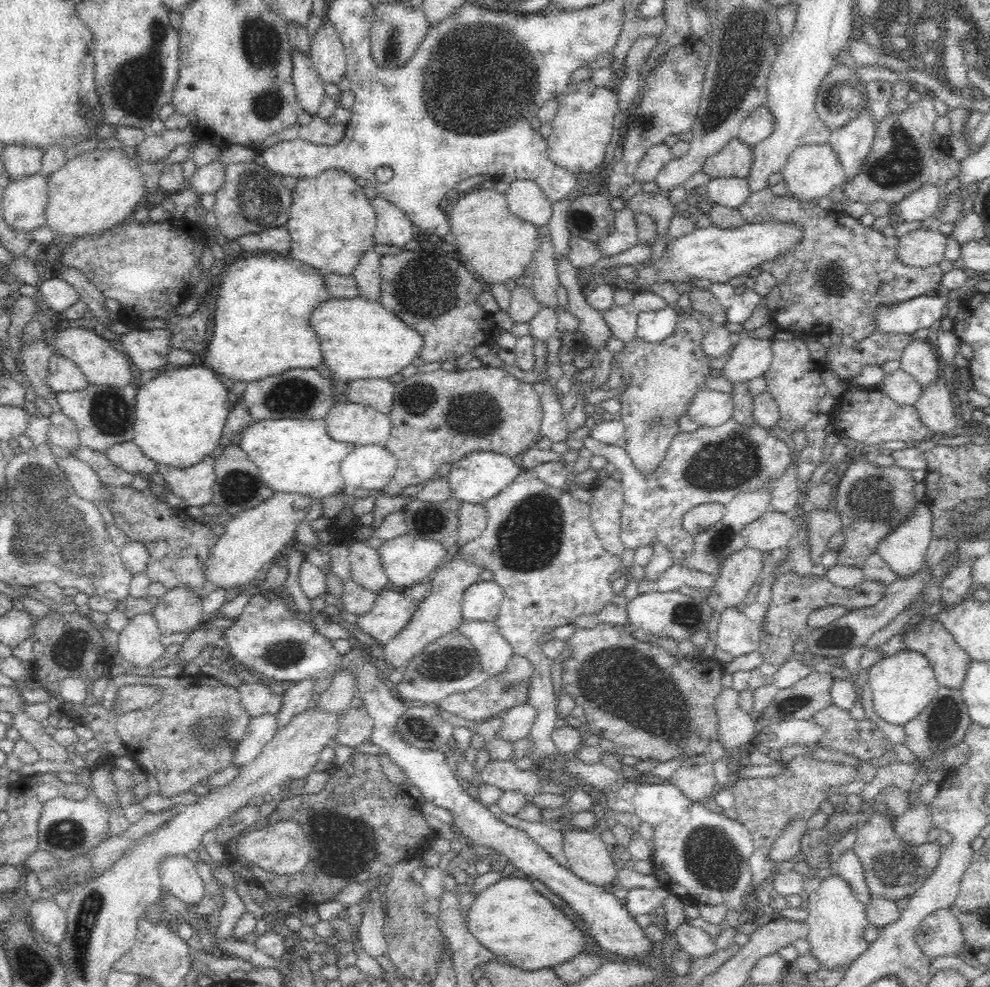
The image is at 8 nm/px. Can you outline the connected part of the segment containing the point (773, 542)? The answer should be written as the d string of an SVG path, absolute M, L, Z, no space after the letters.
M766 511L760 518L747 524L741 532L746 546L761 552L787 549L796 526L790 514Z

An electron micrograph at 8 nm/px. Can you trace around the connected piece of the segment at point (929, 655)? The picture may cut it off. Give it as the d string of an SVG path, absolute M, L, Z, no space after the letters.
M924 617L922 621L911 630L902 634L904 648L918 651L924 655L932 665L936 680L940 687L959 689L964 682L966 668L971 658L960 648L960 645L952 638L949 630L936 617Z

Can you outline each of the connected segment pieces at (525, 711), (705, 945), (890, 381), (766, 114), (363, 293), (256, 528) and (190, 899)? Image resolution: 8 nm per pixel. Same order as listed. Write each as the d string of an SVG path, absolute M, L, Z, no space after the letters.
M529 701L517 704L502 715L500 730L496 738L502 738L512 745L521 739L528 738L536 720L536 707Z
M686 922L675 929L674 936L679 942L680 948L691 959L707 957L717 949L715 939L710 938L711 935L706 930Z
M901 368L892 373L885 373L880 389L897 404L897 406L915 407L918 398L922 394L922 386L905 370Z
M765 104L753 110L740 125L737 137L749 147L756 146L770 136L773 129L773 116Z
M368 249L358 262L353 278L357 282L359 297L369 302L380 303L380 269L381 257Z
M273 493L262 504L233 516L206 562L206 579L214 583L214 589L225 590L229 596L256 584L260 568L284 555L294 543L294 530L300 520L306 519L312 504L313 500L306 495Z
M168 855L159 866L162 889L187 906L204 900L205 887L194 863L186 855Z

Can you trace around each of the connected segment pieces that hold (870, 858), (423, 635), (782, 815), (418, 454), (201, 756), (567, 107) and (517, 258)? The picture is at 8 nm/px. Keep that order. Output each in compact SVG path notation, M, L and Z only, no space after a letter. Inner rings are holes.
M873 812L868 821L862 823L862 827L856 832L856 840L853 844L853 851L860 859L863 866L863 875L865 882L871 891L871 897L884 897L886 899L893 899L897 901L901 897L904 897L908 893L915 893L922 884L925 884L926 878L929 878L930 874L936 865L939 863L941 854L943 853L944 846L940 846L937 841L920 844L920 846L914 846L908 850L909 844L904 844L898 837L896 837L895 826L891 824L889 817L892 814L884 816L880 812Z
M456 551L449 559L434 572L431 577L431 593L419 602L412 618L407 625L398 631L398 634L391 638L384 646L384 662L378 665L378 671L382 678L387 679L389 674L388 666L393 668L404 668L416 654L420 654L425 646L431 642L438 640L443 634L449 633L451 630L457 629L462 618L461 606L463 594L466 588L481 580L481 566L466 562L460 558L460 554Z
M799 756L784 765L784 770L775 778L739 779L734 787L734 811L741 823L752 836L755 849L749 865L753 879L753 893L757 894L764 880L772 876L770 852L774 841L784 832L788 822L803 820L807 822L820 811L821 802L827 798L827 791L844 787L857 780L857 770L832 762L820 762L819 758Z
M483 365L477 369L464 369L463 371L444 371L439 368L429 373L417 372L414 376L404 377L398 384L395 385L394 391L394 404L392 404L392 410L390 410L389 420L391 421L390 436L387 438L385 447L396 457L397 471L394 478L382 488L388 496L401 495L403 488L407 486L416 486L422 482L428 482L432 479L432 476L438 472L438 469L442 464L450 464L456 462L458 459L464 458L466 455L472 454L474 451L494 451L498 454L505 454L515 460L520 457L532 447L535 447L536 442L541 436L541 423L544 418L544 409L542 409L542 401L540 401L540 395L533 389L533 385L526 382L521 382L516 379L510 372L507 372L502 367L490 367Z
M158 672L148 677L131 674L120 675L109 680L99 701L106 710L110 712L114 711L117 720L116 728L118 737L127 748L127 756L133 759L138 765L138 768L143 772L154 775L154 778L160 784L159 794L162 797L174 797L181 793L191 791L204 778L209 778L219 771L225 771L227 767L233 764L237 746L245 738L249 727L249 714L245 711L241 703L238 689L231 685L225 685L222 681L200 672ZM128 684L144 684L144 686L160 687L163 692L161 700L149 708L127 712L121 711L116 707L118 690L120 690L120 686L126 686ZM208 724L212 724L210 736L206 732L206 726Z
M591 80L571 82L569 89L558 97L557 113L550 123L552 133L547 138L550 160L577 175L591 174L594 168L603 165L612 136L614 116L619 111L617 94L611 86L598 87Z
M476 187L454 199L447 208L447 215L449 233L456 240L460 260L468 262L488 287L515 280L533 263L539 228L513 215L504 193Z

